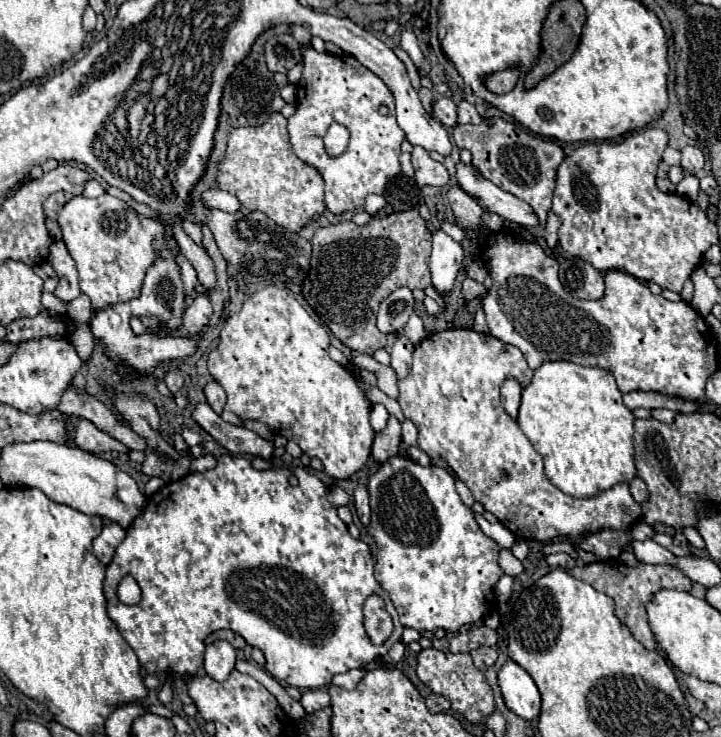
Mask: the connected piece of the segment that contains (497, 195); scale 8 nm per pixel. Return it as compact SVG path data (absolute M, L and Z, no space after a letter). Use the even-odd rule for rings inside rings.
M457 163L457 183L467 195L477 199L485 211L495 213L501 219L517 225L537 225L537 215L525 201L499 189L495 183L485 179L473 165Z

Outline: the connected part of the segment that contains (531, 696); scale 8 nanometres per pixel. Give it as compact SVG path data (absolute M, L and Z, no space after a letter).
M509 659L499 669L497 681L499 681L499 687L501 687L507 707L515 715L519 715L527 721L539 717L541 695L537 691L537 685L533 683L531 675L523 667L519 667L515 661Z

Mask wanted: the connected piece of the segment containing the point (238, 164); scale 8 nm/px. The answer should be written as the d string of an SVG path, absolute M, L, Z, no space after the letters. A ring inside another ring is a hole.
M281 113L269 115L269 119L259 127L231 129L225 159L219 163L217 183L239 199L243 215L261 211L291 233L299 233L327 211L323 201L323 177L315 167L303 163L293 153L287 135L287 119ZM257 161L269 161L271 167L259 169ZM273 163L277 165L273 167Z

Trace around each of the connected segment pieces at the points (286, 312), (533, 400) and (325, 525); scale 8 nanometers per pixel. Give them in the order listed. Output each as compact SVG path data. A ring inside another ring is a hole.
M265 287L249 297L235 317L225 321L219 333L219 345L209 353L207 369L227 393L225 411L269 425L273 433L295 441L309 457L319 457L329 477L349 479L371 455L371 443L375 439L375 431L369 425L371 403L355 375L335 363L327 349L327 329L313 321L297 299L277 287Z
M567 361L543 363L533 381L523 389L517 423L533 443L535 451L543 455L545 477L563 493L571 497L595 497L617 483L631 483L635 477L633 447L635 417L621 399L621 391L613 375L599 367L583 367Z
M227 453L227 455L221 455L217 459L215 469L209 469L209 471L203 471L203 473L189 473L179 481L163 485L153 497L149 497L143 513L137 515L137 519L131 523L123 543L117 547L115 557L109 563L107 577L105 577L105 597L107 597L109 617L119 627L119 633L129 643L129 647L135 651L141 667L147 669L149 673L179 673L179 675L191 673L191 675L195 675L203 665L205 637L213 631L219 631L219 629L231 629L231 631L239 633L251 647L257 647L257 649L263 651L263 655L267 659L265 667L279 683L287 683L287 685L293 685L297 689L321 689L321 687L329 685L335 675L345 673L349 669L365 667L365 665L377 661L379 657L383 657L389 651L389 647L393 643L401 641L403 625L399 623L397 611L395 611L389 595L379 587L379 583L373 575L373 565L375 565L375 559L371 557L369 545L359 541L359 539L353 539L349 535L347 525L337 517L337 507L333 507L327 501L327 485L315 473L311 473L303 467L295 467L295 469L273 467L273 469L267 469L267 471L259 471L251 465L251 459ZM291 475L297 477L295 487L289 483ZM125 575L133 575L135 581L141 587L141 601L137 605L125 605L117 599L117 585ZM373 593L383 599L385 609L393 619L391 637L381 645L373 645L365 627L363 627L363 603Z

